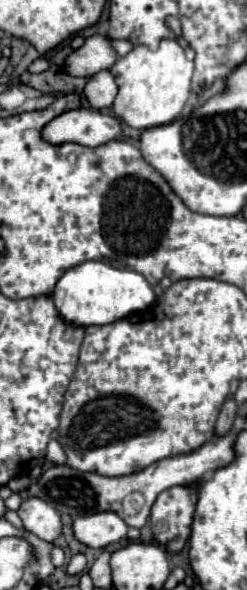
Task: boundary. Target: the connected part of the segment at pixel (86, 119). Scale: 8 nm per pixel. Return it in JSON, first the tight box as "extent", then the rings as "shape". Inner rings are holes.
{"extent":[43,108,121,146],"shape":[[[79,108],[57,116],[43,128],[43,138],[51,144],[75,142],[83,146],[99,146],[121,134],[121,122],[115,116],[99,114],[91,108]]]}

